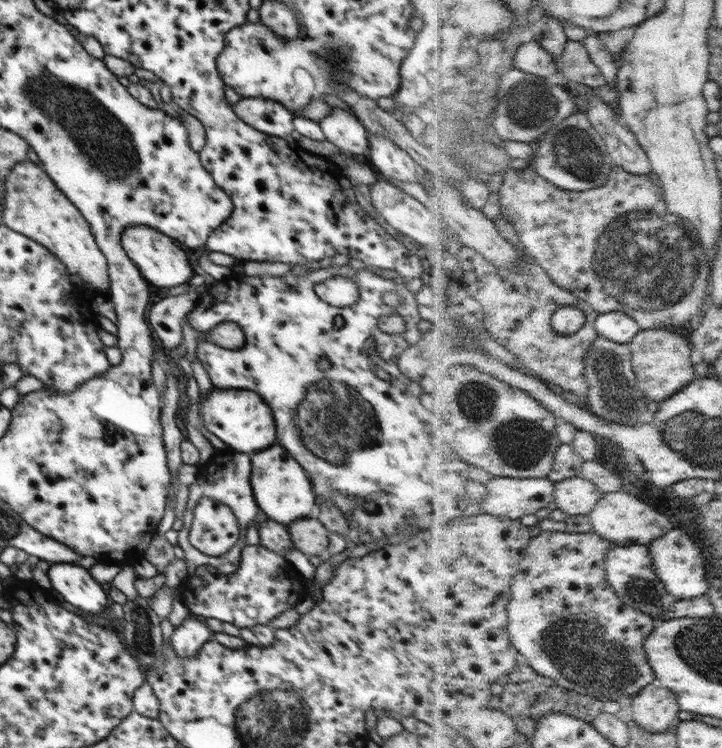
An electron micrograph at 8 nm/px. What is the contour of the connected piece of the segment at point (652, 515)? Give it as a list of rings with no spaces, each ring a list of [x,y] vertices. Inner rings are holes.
[[[633,491],[605,493],[595,512],[590,515],[593,530],[600,536],[614,542],[615,545],[630,546],[632,544],[649,545],[674,530],[674,522],[670,516],[662,514]]]

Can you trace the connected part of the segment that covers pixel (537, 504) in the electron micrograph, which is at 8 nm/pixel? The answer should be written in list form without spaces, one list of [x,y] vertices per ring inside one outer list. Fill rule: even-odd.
[[[494,477],[488,483],[489,495],[482,500],[485,512],[507,519],[536,514],[556,501],[557,482],[542,478]]]

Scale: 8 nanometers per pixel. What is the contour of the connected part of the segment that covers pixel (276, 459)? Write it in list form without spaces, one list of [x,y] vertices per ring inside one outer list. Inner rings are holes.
[[[280,444],[251,454],[251,485],[261,511],[268,519],[283,525],[311,516],[316,511],[316,494],[314,486],[300,463]]]

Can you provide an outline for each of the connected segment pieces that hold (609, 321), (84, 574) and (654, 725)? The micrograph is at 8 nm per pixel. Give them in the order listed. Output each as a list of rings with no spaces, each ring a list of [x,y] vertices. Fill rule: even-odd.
[[[612,311],[600,314],[597,329],[600,335],[626,344],[632,343],[643,328],[635,318],[632,318],[632,315],[624,314],[624,311]]]
[[[51,563],[48,576],[53,590],[62,600],[94,616],[103,615],[109,604],[108,596],[101,583],[92,578],[88,568],[76,563]]]
[[[654,682],[632,700],[632,718],[646,730],[666,732],[679,723],[682,712],[678,696],[661,682]]]

